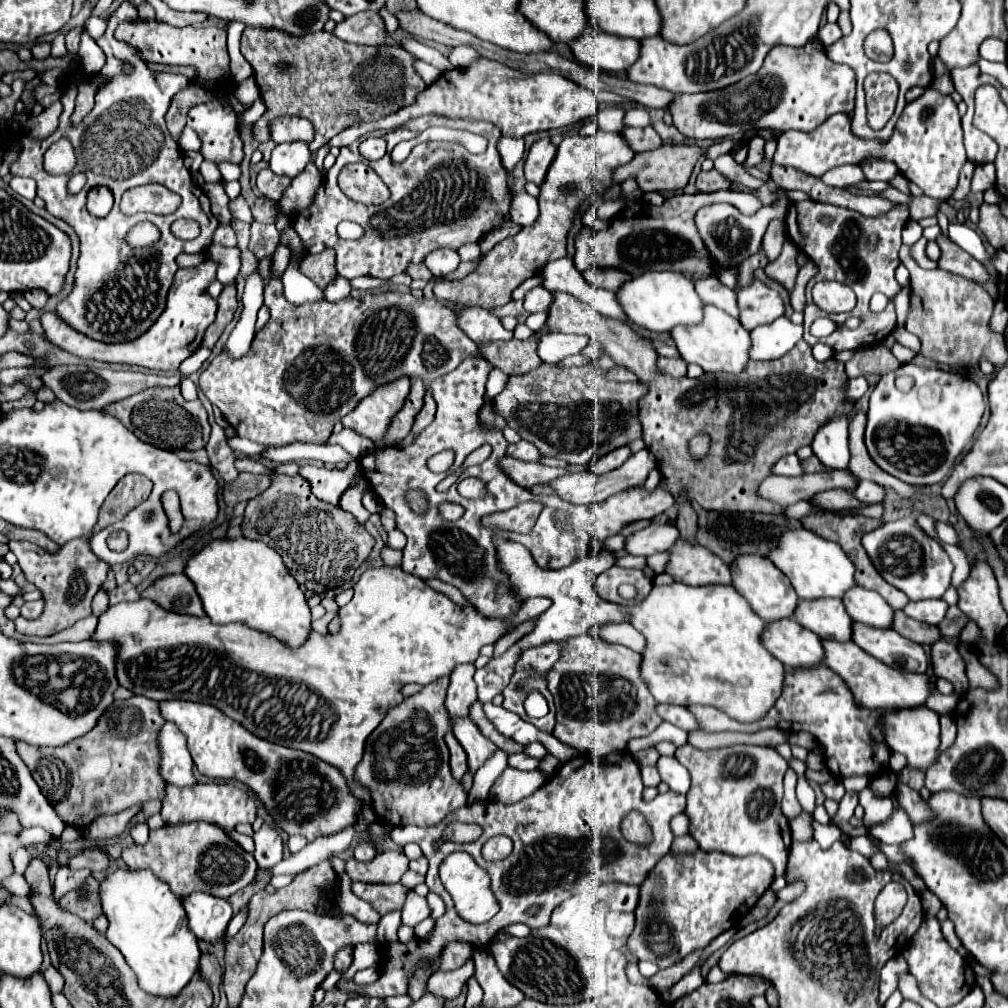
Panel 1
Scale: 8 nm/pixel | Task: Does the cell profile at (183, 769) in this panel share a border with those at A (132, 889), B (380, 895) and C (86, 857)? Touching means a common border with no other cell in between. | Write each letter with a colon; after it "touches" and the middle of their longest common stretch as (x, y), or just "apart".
A: apart
B: apart
C: apart

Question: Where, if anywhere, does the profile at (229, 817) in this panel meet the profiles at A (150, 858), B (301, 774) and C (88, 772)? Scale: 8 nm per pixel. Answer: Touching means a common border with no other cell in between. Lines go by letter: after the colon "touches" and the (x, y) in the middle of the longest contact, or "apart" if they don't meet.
A: touches (196, 820)
B: touches (245, 787)
C: touches (164, 792)

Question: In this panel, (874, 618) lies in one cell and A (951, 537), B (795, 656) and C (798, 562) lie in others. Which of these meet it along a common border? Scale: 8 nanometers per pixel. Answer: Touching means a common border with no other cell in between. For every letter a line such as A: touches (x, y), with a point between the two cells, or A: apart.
A: apart
B: apart
C: touches (847, 589)

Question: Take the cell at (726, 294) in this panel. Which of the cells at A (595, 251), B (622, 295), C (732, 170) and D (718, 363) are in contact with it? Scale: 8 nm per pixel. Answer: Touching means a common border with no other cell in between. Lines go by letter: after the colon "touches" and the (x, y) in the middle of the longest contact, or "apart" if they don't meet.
A: touches (704, 276)
B: touches (697, 292)
C: apart
D: touches (723, 310)

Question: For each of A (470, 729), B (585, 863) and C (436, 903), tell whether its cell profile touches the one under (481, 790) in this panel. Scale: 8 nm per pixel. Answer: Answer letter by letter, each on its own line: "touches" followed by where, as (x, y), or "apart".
A: touches (484, 761)
B: touches (477, 801)
C: apart

